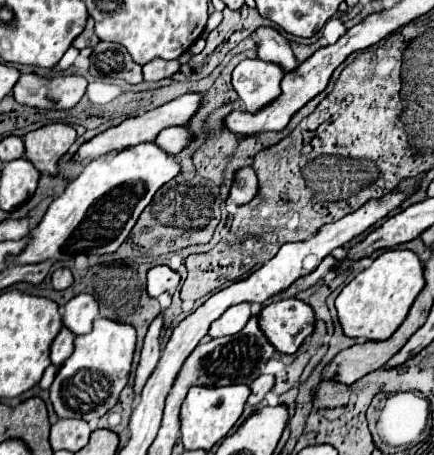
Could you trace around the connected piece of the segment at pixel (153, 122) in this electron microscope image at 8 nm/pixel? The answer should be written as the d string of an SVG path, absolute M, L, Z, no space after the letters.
M183 94L183 96L179 96L179 98L175 98L175 100L167 102L167 104L163 104L163 106L159 106L159 108L153 108L153 110L141 114L141 116L127 118L127 120L123 120L119 126L113 126L113 128L101 132L99 136L95 136L93 140L85 142L85 144L79 148L75 160L77 160L77 162L83 162L83 160L95 160L97 156L103 156L105 152L111 152L111 150L123 150L123 148L137 146L137 144L141 144L141 142L155 140L157 134L159 134L163 128L187 124L187 122L195 116L195 112L199 110L201 100L203 100L201 94Z

